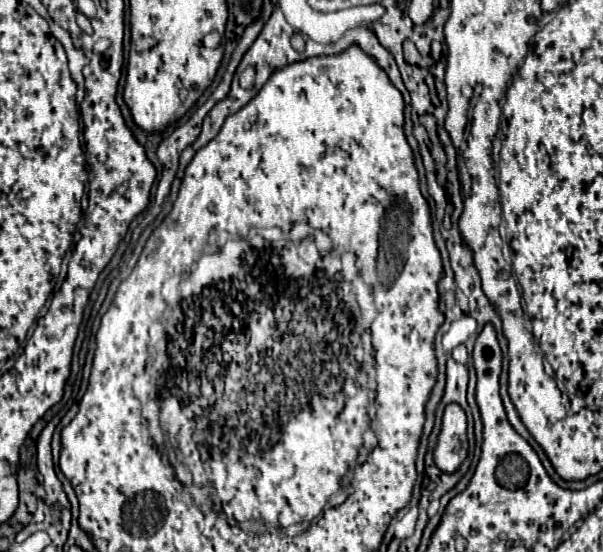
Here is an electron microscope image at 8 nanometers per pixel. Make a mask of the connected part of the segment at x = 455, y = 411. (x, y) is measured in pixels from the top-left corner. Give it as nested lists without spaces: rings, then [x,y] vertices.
[[[448,404],[442,416],[442,430],[434,448],[434,462],[442,472],[456,472],[468,454],[466,414],[458,404]]]

